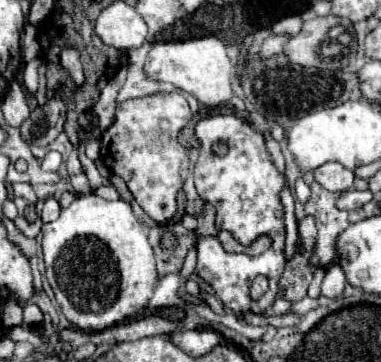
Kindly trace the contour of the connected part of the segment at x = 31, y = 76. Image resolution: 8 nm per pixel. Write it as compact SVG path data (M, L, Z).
M35 58L32 61L28 62L24 66L23 70L23 84L26 90L34 95L39 86L39 74L38 69L41 66L40 58Z

